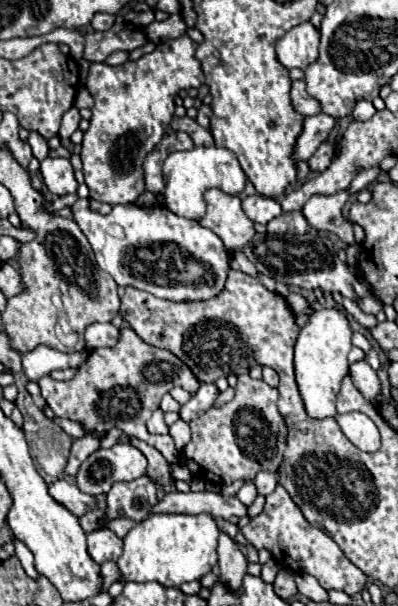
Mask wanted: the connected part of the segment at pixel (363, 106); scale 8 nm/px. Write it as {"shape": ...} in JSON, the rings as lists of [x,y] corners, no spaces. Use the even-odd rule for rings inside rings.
{"shape":[[[359,100],[355,104],[355,108],[351,110],[351,116],[355,120],[369,120],[373,114],[375,114],[375,108],[373,108],[373,104],[369,100]]]}

